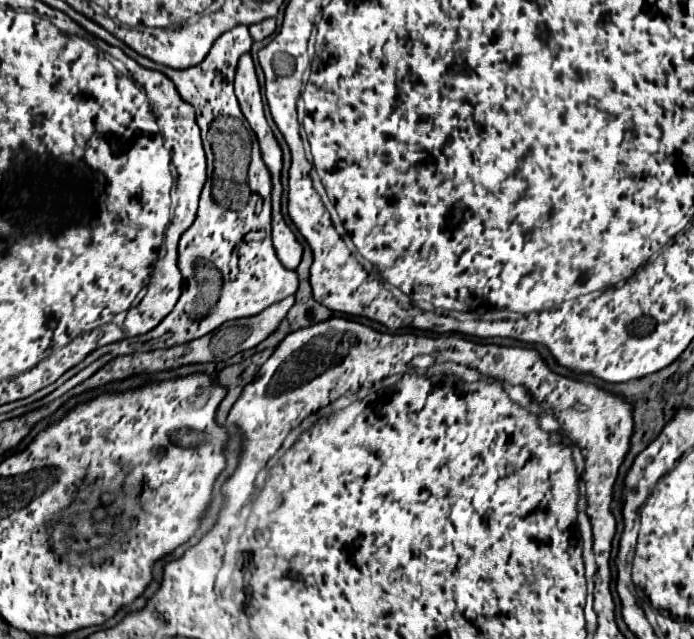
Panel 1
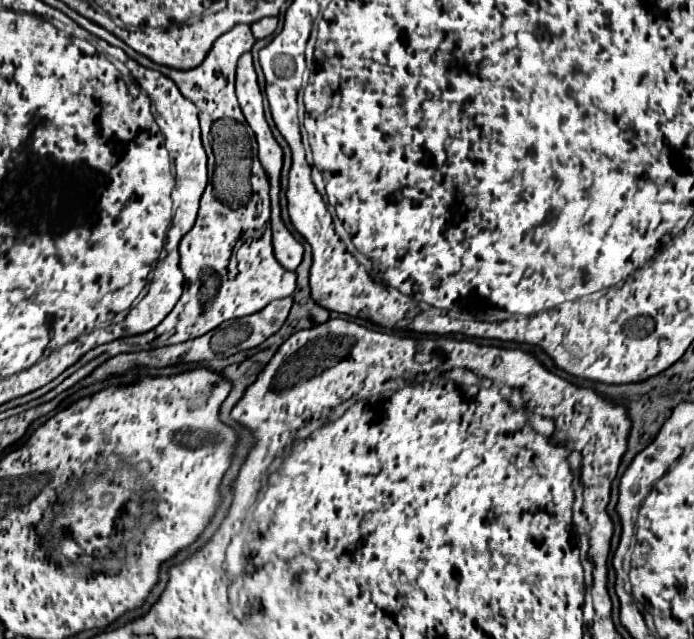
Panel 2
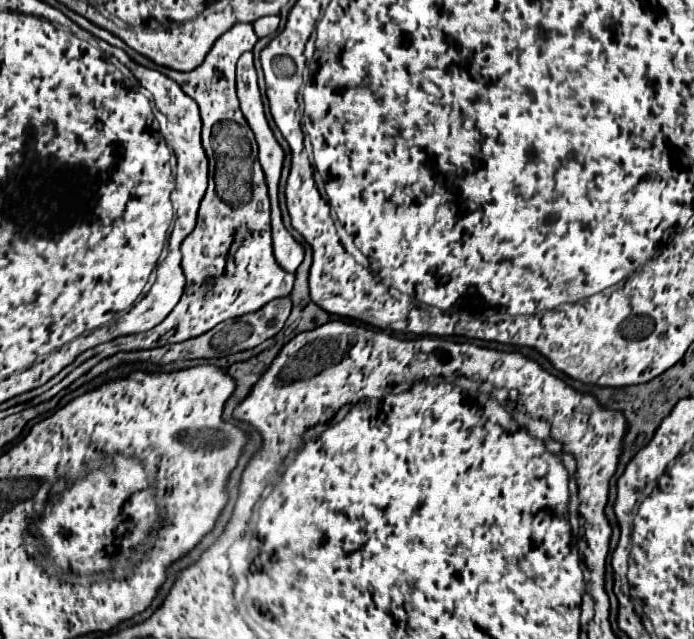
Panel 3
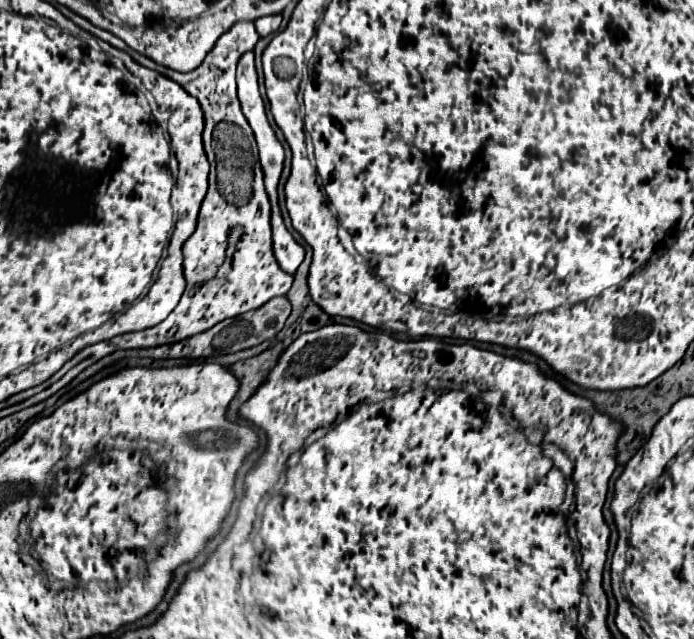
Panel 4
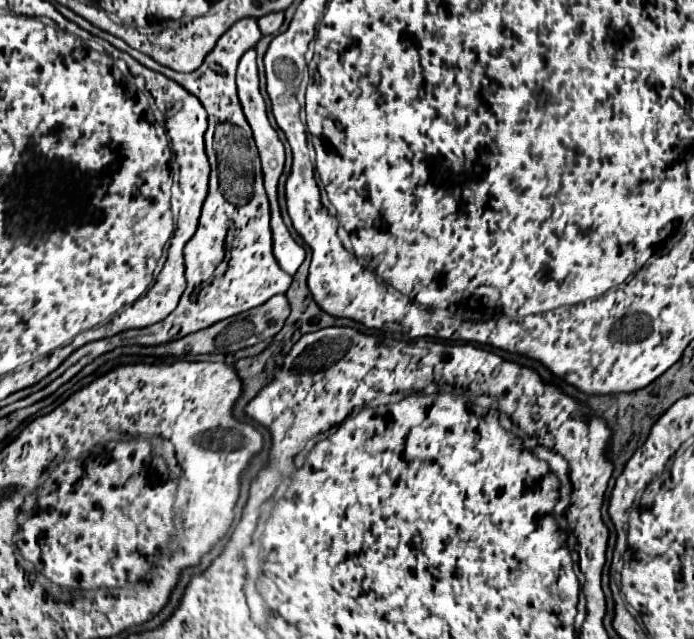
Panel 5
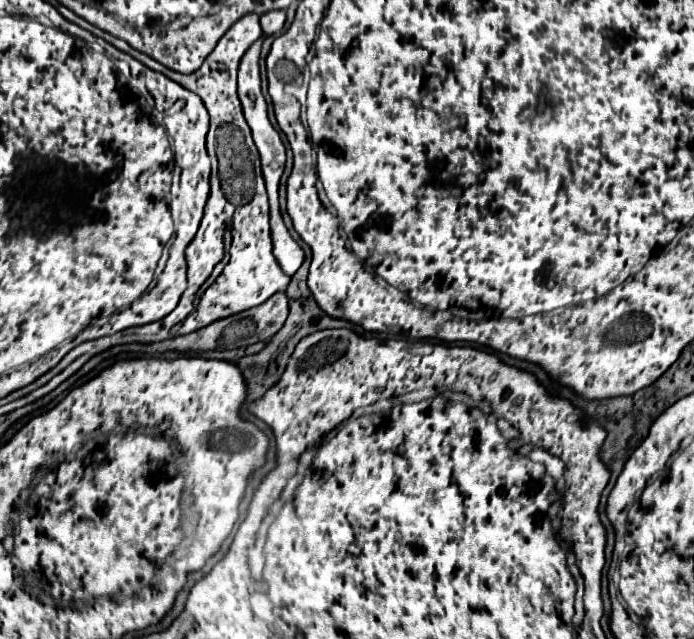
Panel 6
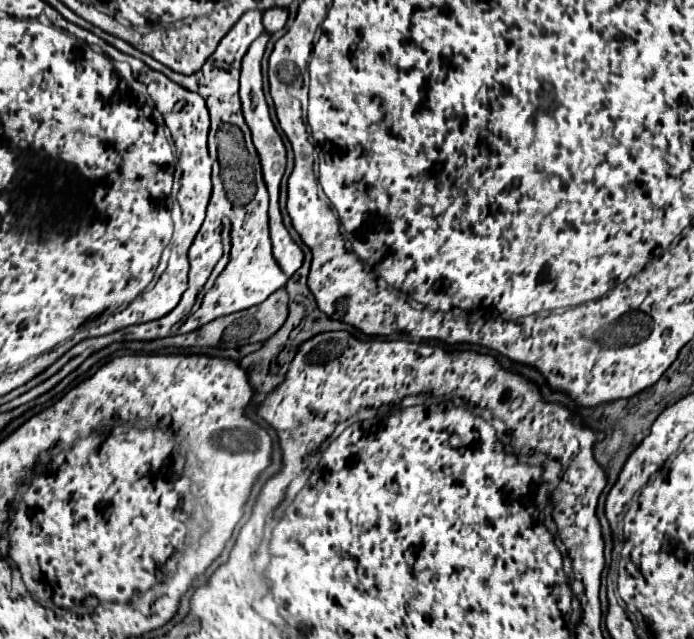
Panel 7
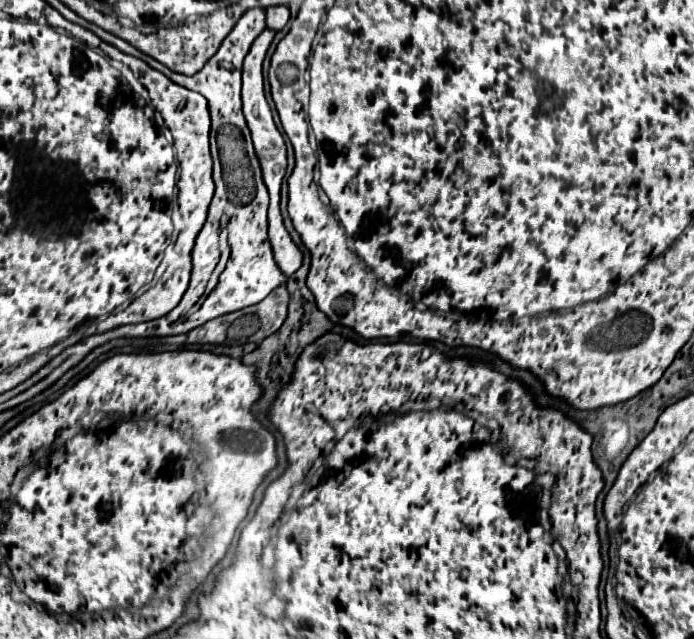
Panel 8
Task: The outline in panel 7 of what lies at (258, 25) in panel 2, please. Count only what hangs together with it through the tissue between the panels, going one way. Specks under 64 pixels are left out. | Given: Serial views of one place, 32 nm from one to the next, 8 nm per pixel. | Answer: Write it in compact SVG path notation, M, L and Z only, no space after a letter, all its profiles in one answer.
M270 8L270 10L266 10L264 16L262 16L264 30L268 34L274 34L274 32L282 30L284 24L286 24L286 18L288 18L288 12L284 8Z

